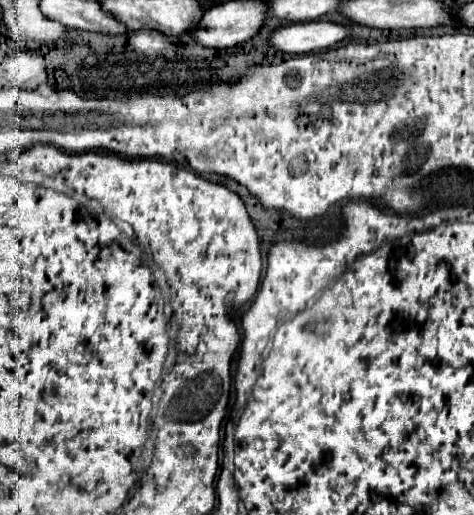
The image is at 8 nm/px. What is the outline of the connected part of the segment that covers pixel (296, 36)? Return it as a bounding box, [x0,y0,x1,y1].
[270,20,350,54]

